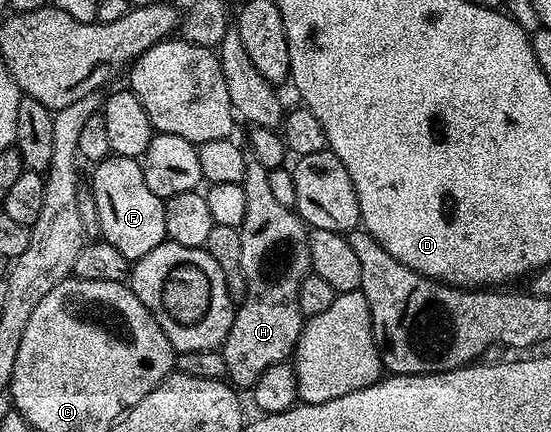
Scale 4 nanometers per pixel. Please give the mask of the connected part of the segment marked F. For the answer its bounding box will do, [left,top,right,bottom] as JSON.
[91,154,166,262]

